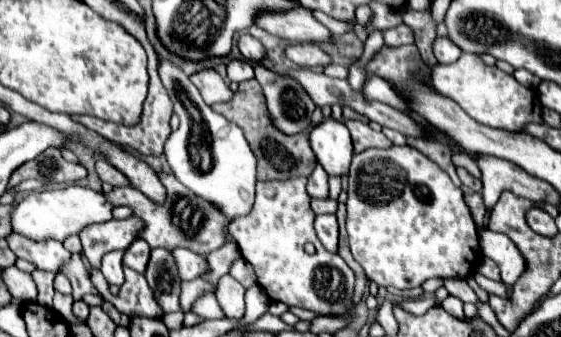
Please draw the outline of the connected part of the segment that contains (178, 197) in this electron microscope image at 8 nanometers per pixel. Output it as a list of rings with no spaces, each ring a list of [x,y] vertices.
[[[161,172],[161,182],[167,188],[165,204],[151,202],[147,196],[143,196],[143,192],[131,186],[113,188],[113,192],[107,194],[107,202],[111,202],[113,206],[129,206],[133,210],[133,216],[145,222],[145,228],[141,228],[137,238],[143,238],[151,248],[175,250],[177,246],[183,246],[207,258],[209,252],[225,244],[225,226],[229,224],[225,216],[221,216],[209,202],[193,196],[193,192],[189,192],[177,178],[173,178],[173,174]]]

